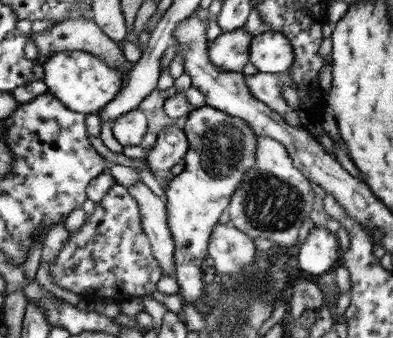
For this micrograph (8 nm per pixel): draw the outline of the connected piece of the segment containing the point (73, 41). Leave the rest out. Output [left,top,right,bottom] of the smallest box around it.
[31,20,132,88]

